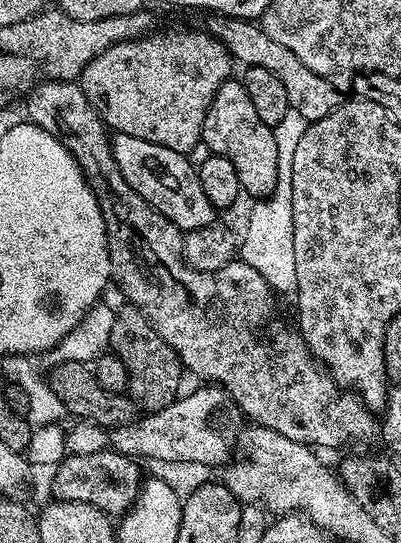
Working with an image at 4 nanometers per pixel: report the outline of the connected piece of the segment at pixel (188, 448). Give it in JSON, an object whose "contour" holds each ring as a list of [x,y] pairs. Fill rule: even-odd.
{"contour":[[[201,385],[198,391],[184,395],[174,399],[171,405],[167,405],[167,409],[153,412],[157,417],[157,455],[185,455],[185,465],[224,464],[239,442],[239,432],[243,427],[241,408],[222,387],[216,385]]]}

